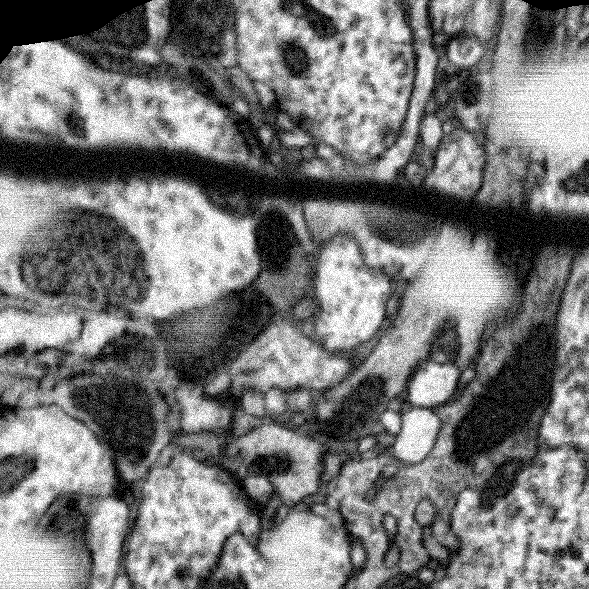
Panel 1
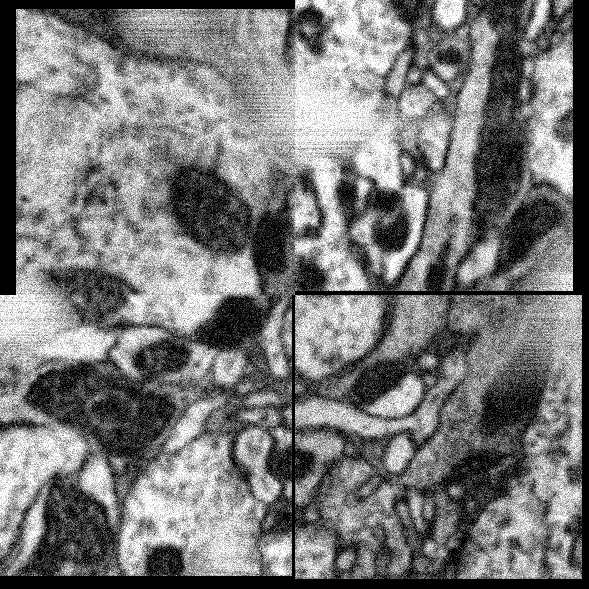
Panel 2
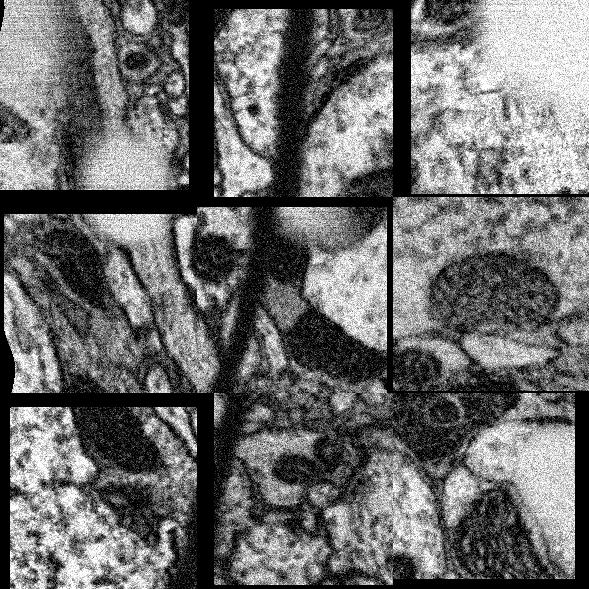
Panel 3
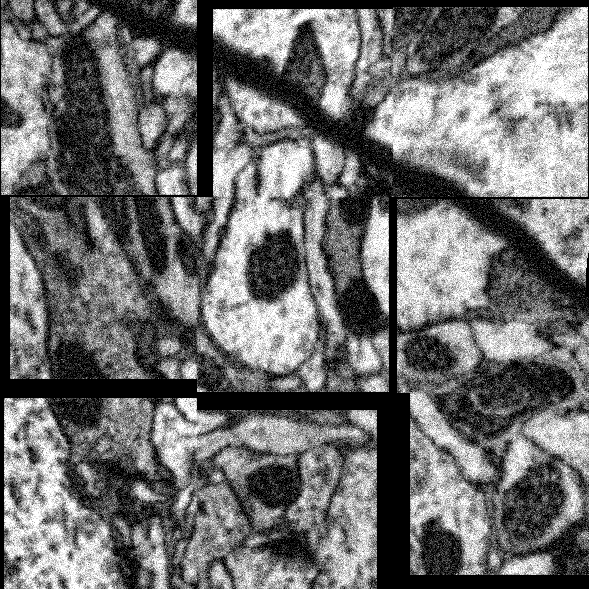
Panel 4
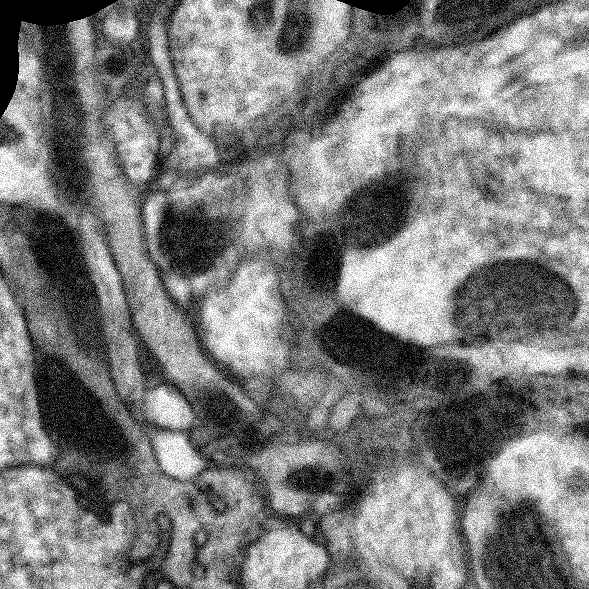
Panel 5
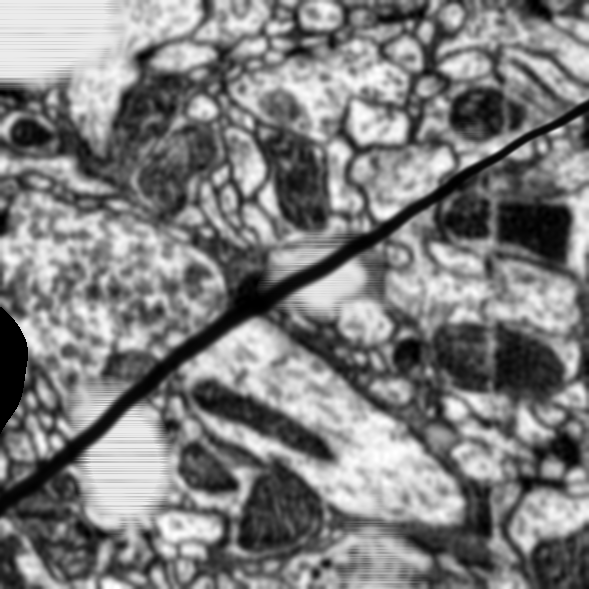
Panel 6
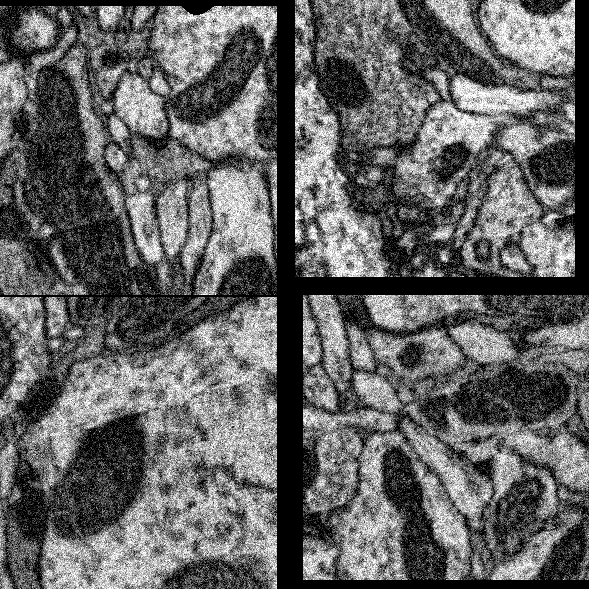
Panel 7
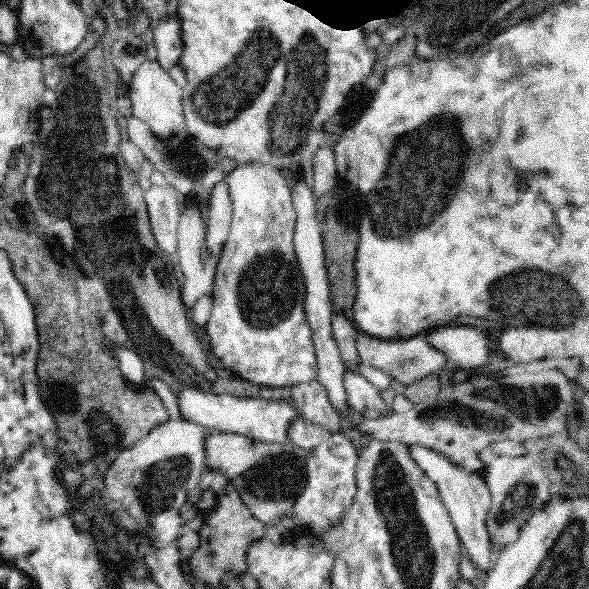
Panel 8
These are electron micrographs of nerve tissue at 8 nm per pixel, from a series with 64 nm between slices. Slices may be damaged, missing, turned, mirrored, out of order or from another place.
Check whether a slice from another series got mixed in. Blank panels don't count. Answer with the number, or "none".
6

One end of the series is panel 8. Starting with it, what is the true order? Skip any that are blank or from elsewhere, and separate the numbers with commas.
8, 7, 4, 2, 3, 5, 1

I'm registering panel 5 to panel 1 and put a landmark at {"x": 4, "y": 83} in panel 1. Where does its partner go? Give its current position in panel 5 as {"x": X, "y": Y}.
{"x": 579, "y": 49}

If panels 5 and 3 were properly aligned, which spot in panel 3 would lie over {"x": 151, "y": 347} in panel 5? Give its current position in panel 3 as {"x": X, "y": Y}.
{"x": 182, "y": 369}

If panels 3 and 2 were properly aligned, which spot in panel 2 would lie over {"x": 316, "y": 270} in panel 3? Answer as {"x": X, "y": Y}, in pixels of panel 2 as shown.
{"x": 250, "y": 275}

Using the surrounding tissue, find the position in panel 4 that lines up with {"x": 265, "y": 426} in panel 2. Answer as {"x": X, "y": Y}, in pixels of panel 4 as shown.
{"x": 310, "y": 446}

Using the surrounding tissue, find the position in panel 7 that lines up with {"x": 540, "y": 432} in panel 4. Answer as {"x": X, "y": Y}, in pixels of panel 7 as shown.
{"x": 522, "y": 450}

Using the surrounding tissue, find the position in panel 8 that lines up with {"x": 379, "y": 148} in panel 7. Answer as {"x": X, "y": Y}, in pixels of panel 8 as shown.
{"x": 99, "y": 460}

